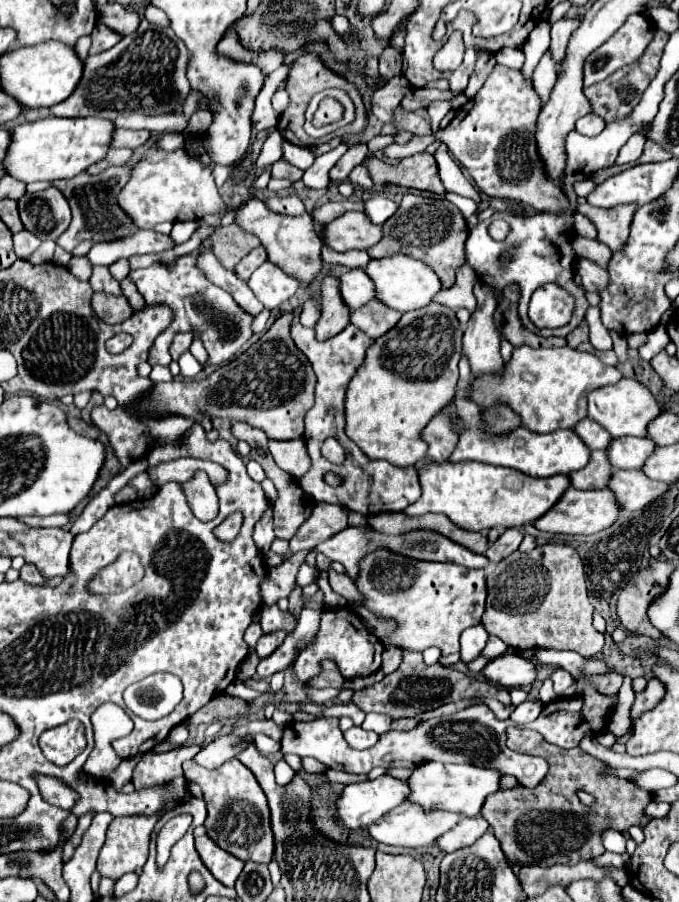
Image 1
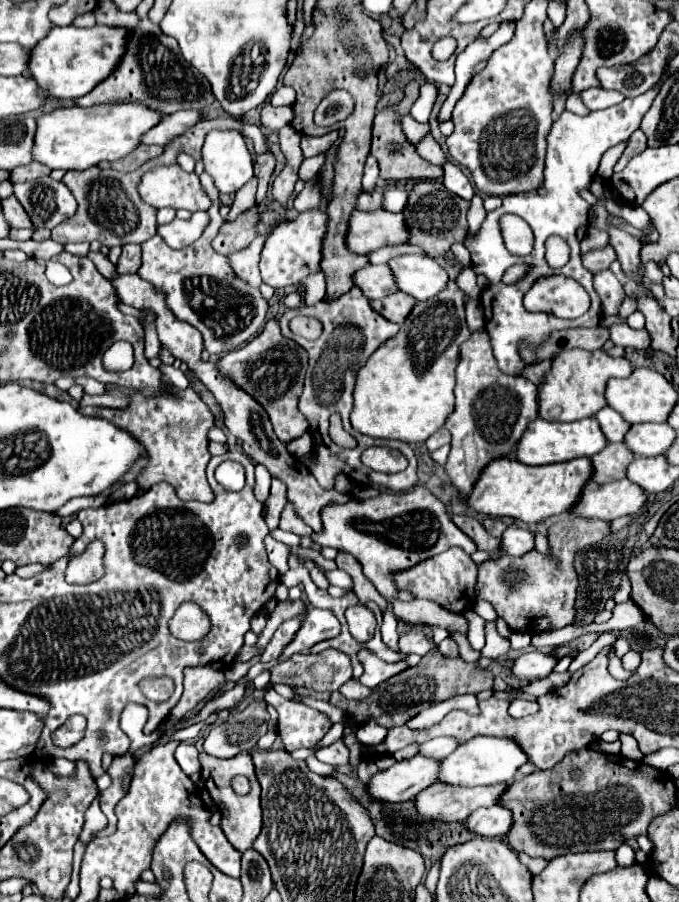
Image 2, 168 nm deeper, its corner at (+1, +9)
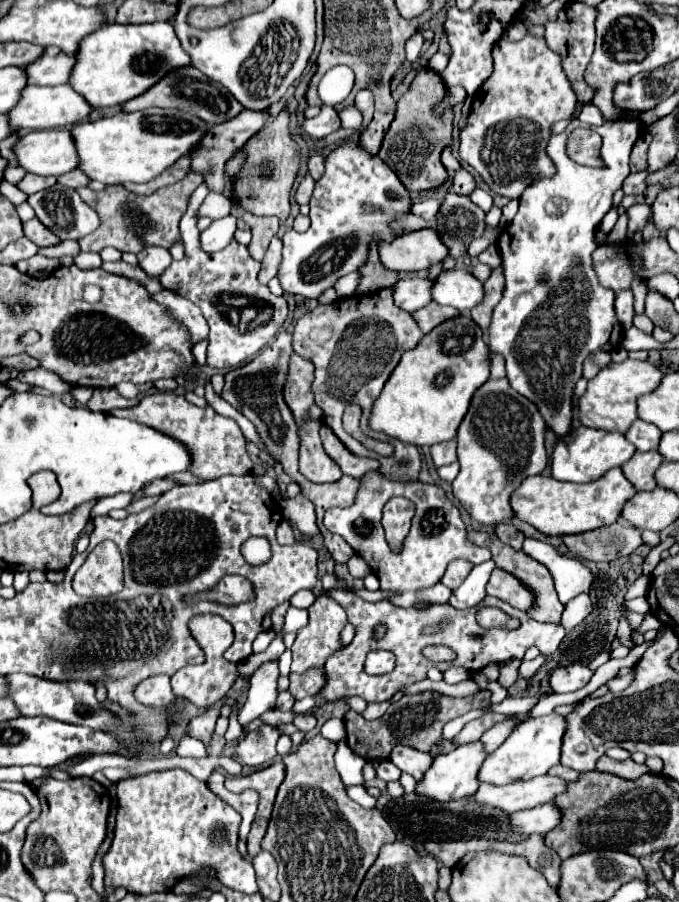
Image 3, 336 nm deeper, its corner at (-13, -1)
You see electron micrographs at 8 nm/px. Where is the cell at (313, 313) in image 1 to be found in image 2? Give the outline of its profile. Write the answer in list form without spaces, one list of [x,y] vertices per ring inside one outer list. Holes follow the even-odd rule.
[[[316,272],[316,274],[310,274],[306,276],[300,284],[306,288],[304,290],[304,302],[310,306],[310,304],[316,304],[320,300],[324,300],[324,294],[326,294],[326,282],[324,282],[324,274],[322,272]]]

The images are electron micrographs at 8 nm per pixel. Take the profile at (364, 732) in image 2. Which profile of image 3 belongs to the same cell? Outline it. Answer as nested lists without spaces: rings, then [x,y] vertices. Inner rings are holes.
[[[398,744],[390,752],[390,762],[396,764],[402,772],[408,772],[416,780],[420,780],[424,776],[424,770],[428,770],[428,764],[432,764],[432,758],[426,752],[418,752],[410,746]]]

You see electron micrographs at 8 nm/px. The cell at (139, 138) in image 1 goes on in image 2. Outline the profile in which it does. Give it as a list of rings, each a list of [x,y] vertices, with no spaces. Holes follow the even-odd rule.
[[[180,110],[180,112],[174,112],[174,114],[166,114],[158,126],[154,126],[152,130],[148,130],[142,136],[142,142],[166,146],[174,138],[182,136],[182,132],[190,130],[202,118],[204,118],[204,114],[198,112],[198,110]]]

